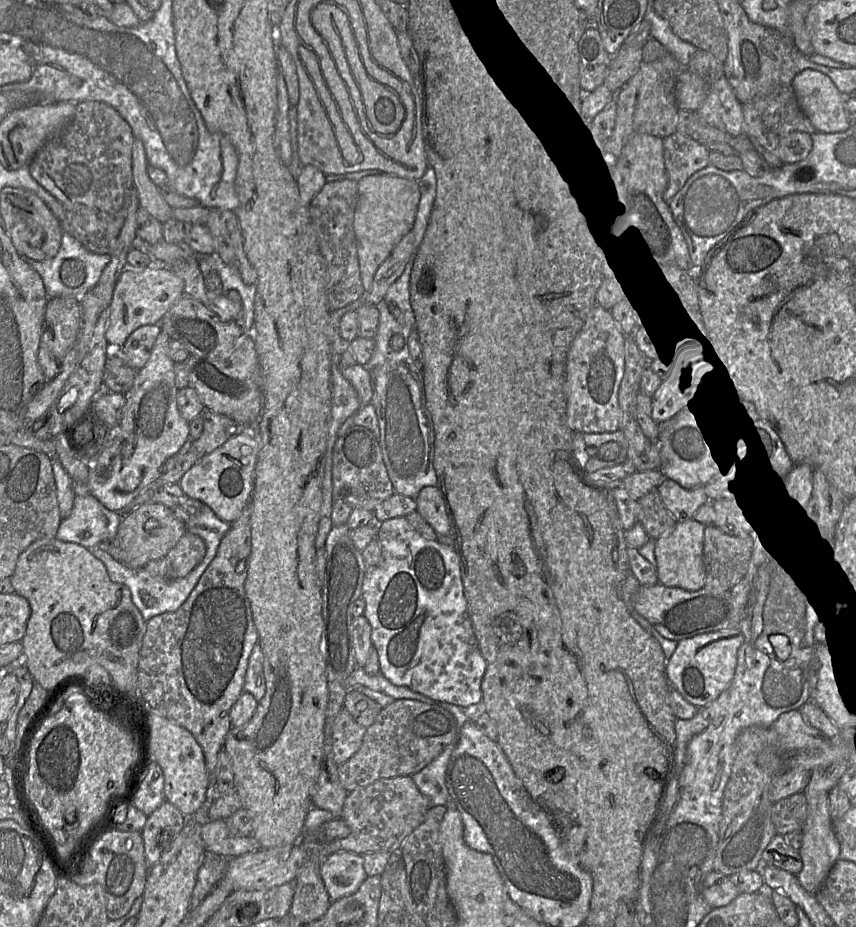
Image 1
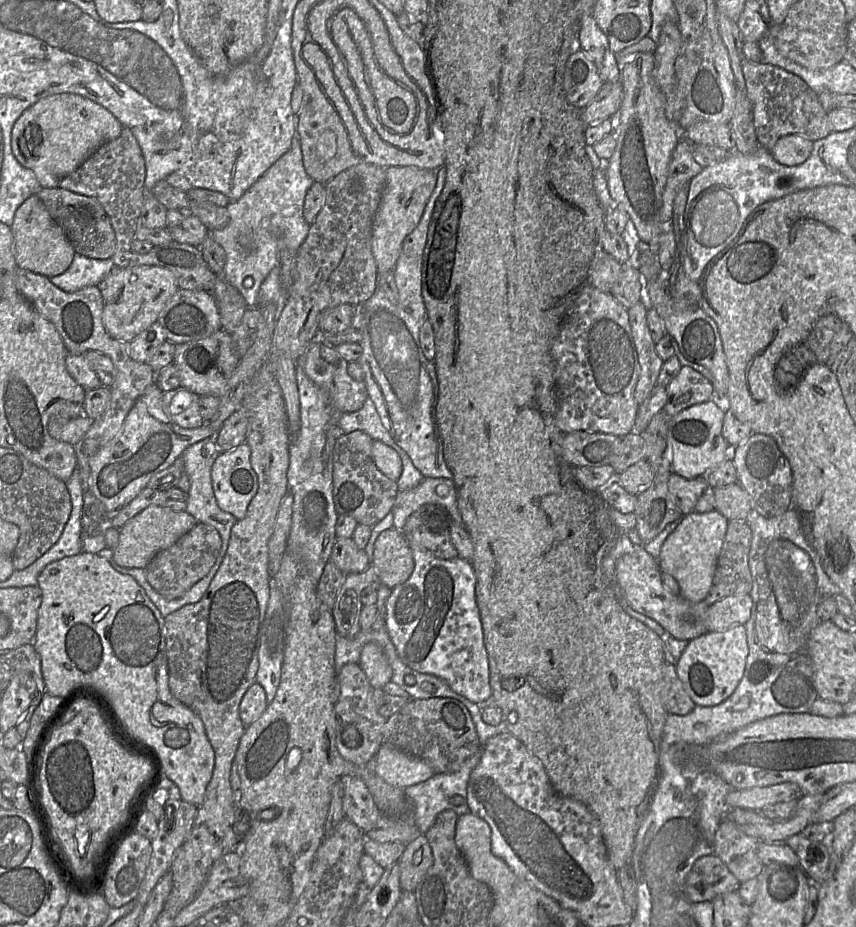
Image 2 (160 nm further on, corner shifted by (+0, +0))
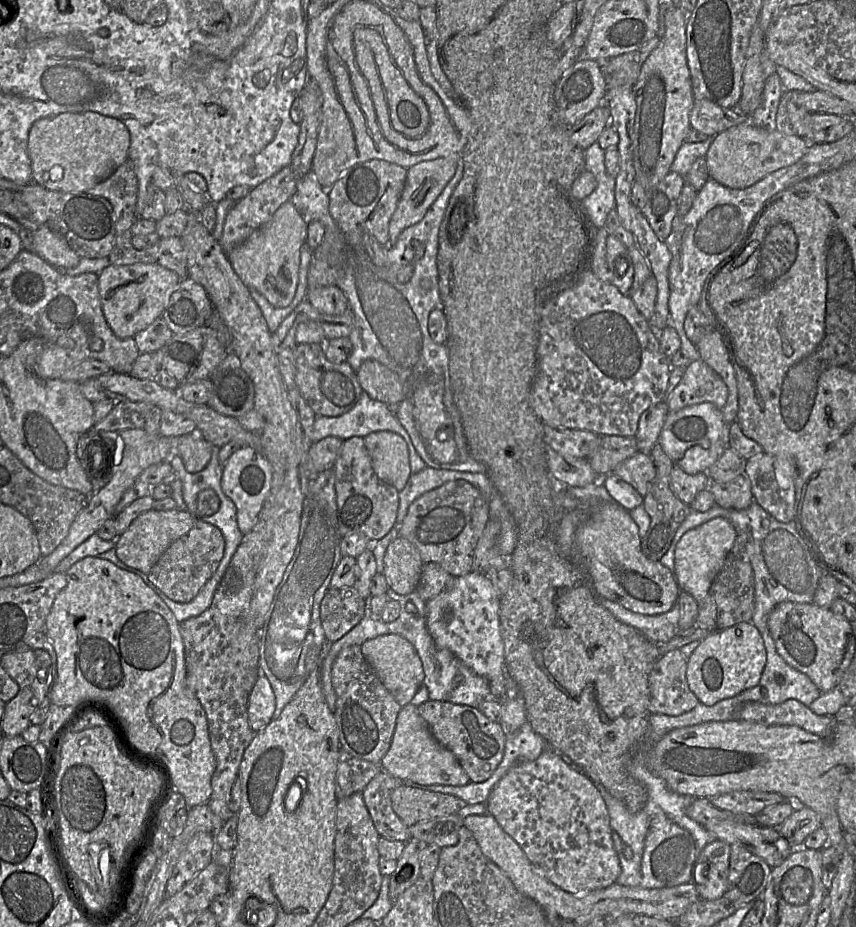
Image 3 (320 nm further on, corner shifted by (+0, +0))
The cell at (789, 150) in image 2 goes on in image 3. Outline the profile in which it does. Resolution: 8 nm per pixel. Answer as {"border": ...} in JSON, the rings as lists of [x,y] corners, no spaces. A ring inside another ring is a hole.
{"border":[[[750,122],[741,123],[714,139],[705,155],[711,178],[731,189],[752,186],[766,175],[796,163],[805,154],[810,142],[795,135],[786,135],[776,129],[767,130]]]}

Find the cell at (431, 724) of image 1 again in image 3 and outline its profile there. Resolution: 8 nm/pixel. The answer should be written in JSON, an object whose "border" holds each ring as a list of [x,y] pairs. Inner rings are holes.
{"border":[[[428,700],[417,709],[437,742],[457,758],[470,783],[484,782],[491,777],[505,751],[506,733],[500,722],[489,720],[477,708],[446,701]]]}

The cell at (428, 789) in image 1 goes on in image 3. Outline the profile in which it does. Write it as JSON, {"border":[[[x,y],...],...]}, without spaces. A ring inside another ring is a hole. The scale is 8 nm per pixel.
{"border":[[[497,774],[488,780],[480,783],[468,783],[465,786],[444,786],[444,785],[419,785],[414,782],[405,781],[404,785],[421,789],[424,791],[442,793],[455,796],[466,804],[485,804],[490,792],[493,788],[488,788],[493,782],[502,777],[497,777]]]}

